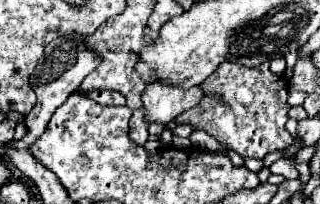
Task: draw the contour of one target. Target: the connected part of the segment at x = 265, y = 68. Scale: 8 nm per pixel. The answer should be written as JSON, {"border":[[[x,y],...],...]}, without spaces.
{"border":[[[224,62],[202,82],[202,90],[204,96],[200,104],[180,114],[176,118],[178,124],[192,124],[198,130],[206,130],[244,158],[264,158],[268,152],[294,144],[290,132],[284,128],[290,110],[286,102],[288,82],[270,72],[270,62],[254,68]]]}

